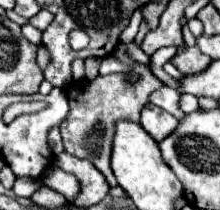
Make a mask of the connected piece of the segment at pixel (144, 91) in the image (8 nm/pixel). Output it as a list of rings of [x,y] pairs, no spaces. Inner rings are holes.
[[[130,59],[134,65],[134,71],[140,73],[140,81],[132,83],[126,81],[126,75],[116,73],[116,75],[96,75],[92,81],[86,83],[76,83],[72,81],[64,91],[70,101],[70,113],[66,121],[62,121],[60,131],[62,131],[62,141],[64,141],[64,151],[70,155],[76,155],[80,159],[92,161],[110,187],[116,187],[116,177],[110,169],[110,151],[112,151],[112,137],[114,137],[114,123],[118,119],[128,119],[128,121],[140,121],[140,111],[148,103],[148,97],[154,89],[162,87],[162,81],[152,75],[152,71],[146,65],[140,65]]]

